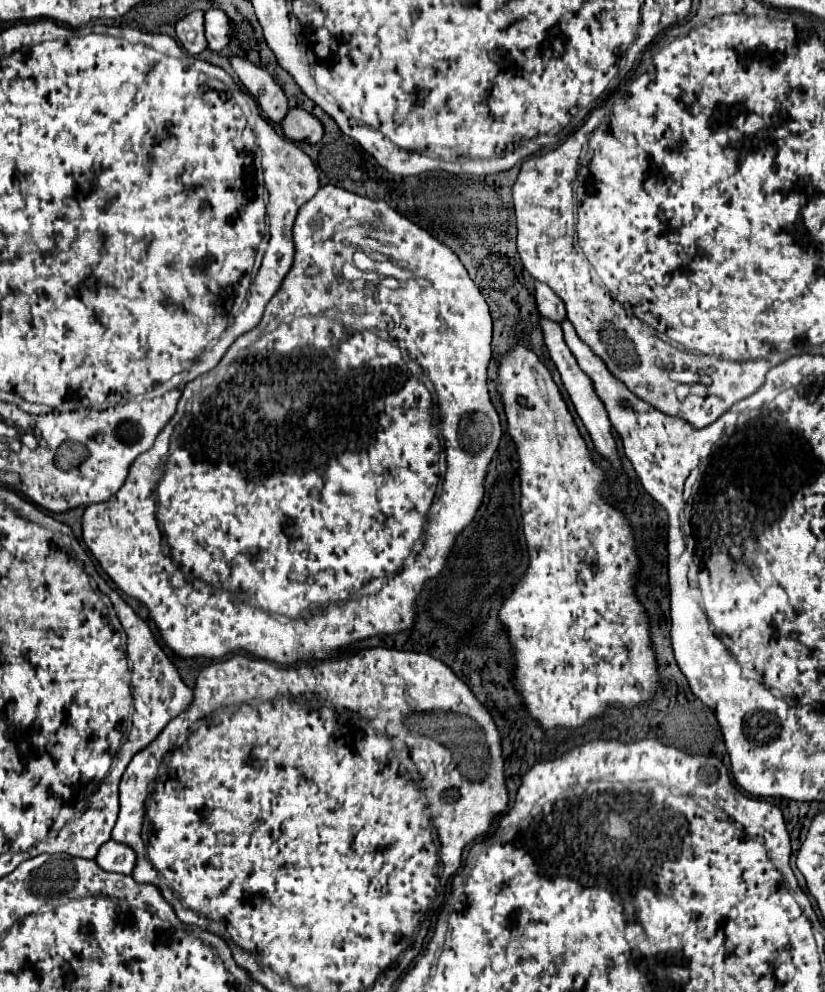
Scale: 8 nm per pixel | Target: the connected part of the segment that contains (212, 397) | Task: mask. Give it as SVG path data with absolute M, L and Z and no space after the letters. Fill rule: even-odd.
M331 184L321 186L319 192L307 204L301 206L295 226L293 226L293 242L295 242L295 262L291 266L291 272L285 276L279 290L266 305L261 322L243 335L243 350L241 350L239 358L235 362L231 362L229 366L217 370L217 374L211 378L211 384L205 386L203 390L203 376L189 382L182 392L183 396L180 398L169 424L159 432L153 448L143 452L131 464L127 480L117 490L117 494L113 494L107 502L91 504L91 506L85 506L85 510L83 510L81 530L83 530L83 540L85 540L87 548L91 550L91 554L97 558L97 562L109 574L109 578L117 584L117 588L121 588L127 596L131 596L147 606L149 616L155 622L163 642L177 656L183 656L183 658L205 658L205 656L223 658L229 652L245 650L257 658L265 658L275 664L295 664L295 662L327 660L333 656L337 658L339 654L349 652L361 640L381 636L381 634L397 634L397 632L411 630L411 626L415 624L415 616L417 616L417 610L415 610L417 598L425 590L427 580L441 574L441 570L445 568L445 564L453 552L457 536L473 522L473 518L483 502L487 466L501 440L499 416L497 416L497 412L489 400L489 392L487 392L487 364L491 358L493 320L489 314L489 306L487 306L485 298L481 296L479 288L469 278L461 260L445 244L435 240L427 230L419 228L417 224L413 224L411 220L407 220L393 208L389 208L383 200L371 200L371 198L353 194L349 190L343 190L343 188L337 188ZM394 259L406 259L407 269L414 270L414 274L417 276L409 278L407 282L401 282L401 286L397 289L382 287L383 284L373 282L374 273L376 276L376 273L379 275L379 270L392 270L392 267L396 269ZM425 262L429 264L429 268L435 268L435 272L433 270L419 272L416 269L416 265L423 265ZM265 346L271 348L271 366L279 366L279 382L275 382L275 370L271 370L271 366L267 366L267 358L263 358ZM409 362L415 362L423 372L409 370ZM190 398L187 410L185 410L187 400ZM178 423L177 428L181 428L181 438L177 440L177 448L167 456L171 432ZM439 437L445 438L447 472L443 476L443 492L437 492L437 496L435 496L437 484L441 480L441 476L439 476L441 440ZM211 454L233 454L237 458L209 458ZM151 490L154 491L156 500L157 520L155 520L155 500L151 496ZM385 508L387 508L389 526L381 526L381 510L385 512ZM411 552L417 554L413 566L409 566L409 562L407 562ZM377 578L387 578L383 588L377 594L357 600L357 592L361 592L363 586L367 586L371 580L377 580ZM315 610L319 611L311 618L309 614Z

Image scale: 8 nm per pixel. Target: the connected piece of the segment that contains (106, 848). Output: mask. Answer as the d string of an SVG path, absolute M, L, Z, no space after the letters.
M109 840L99 848L95 862L99 864L99 868L103 868L107 872L131 874L133 866L135 866L135 852L129 846L123 846L115 840Z

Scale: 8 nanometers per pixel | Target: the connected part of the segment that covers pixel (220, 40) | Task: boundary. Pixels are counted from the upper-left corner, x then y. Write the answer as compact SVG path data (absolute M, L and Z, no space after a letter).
M223 10L205 12L205 38L213 52L219 52L229 44L229 18Z

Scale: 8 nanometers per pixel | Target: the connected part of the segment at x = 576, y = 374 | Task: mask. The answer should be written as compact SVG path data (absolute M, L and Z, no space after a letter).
M539 316L539 326L541 326L541 330L543 330L545 346L547 346L549 354L551 354L551 360L555 362L555 366L557 366L557 370L559 370L559 374L561 374L563 386L565 386L565 390L569 392L571 402L573 402L573 406L575 406L575 410L577 410L579 418L583 420L585 428L589 430L589 434L591 434L591 438L593 438L593 444L595 444L597 452L599 452L601 456L605 456L607 460L611 460L611 464L613 464L615 468L619 468L619 466L621 466L621 462L619 462L619 458L617 458L615 440L613 440L613 436L611 436L611 422L609 422L607 410L605 410L603 402L595 396L595 390L593 390L591 380L581 372L581 368L577 366L577 362L575 362L575 358L573 358L571 350L569 350L569 348L567 348L567 344L563 342L563 330L561 330L561 326L559 326L557 322L551 322L549 318L543 318L543 316Z

